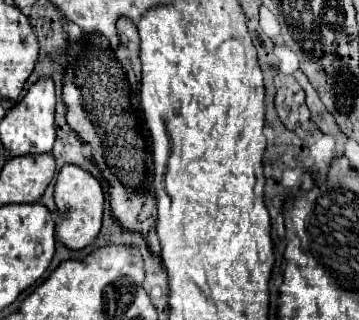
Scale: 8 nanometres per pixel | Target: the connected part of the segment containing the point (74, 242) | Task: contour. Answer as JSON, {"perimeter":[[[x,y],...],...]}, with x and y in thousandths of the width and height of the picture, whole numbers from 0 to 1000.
{"perimeter":[[[189,509],[167,528],[156,553],[156,591],[150,591],[162,666],[173,684],[173,709],[156,709],[156,741],[195,778],[228,778],[251,766],[267,734],[284,716],[284,666],[290,666],[290,591],[284,572],[245,541],[240,528]]]}

